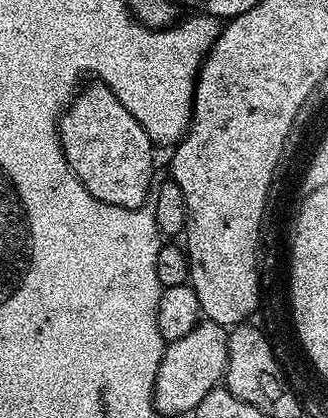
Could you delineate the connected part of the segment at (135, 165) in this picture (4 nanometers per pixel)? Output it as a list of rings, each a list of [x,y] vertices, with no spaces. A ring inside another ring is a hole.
[[[99,81],[89,82],[60,117],[60,144],[70,169],[80,178],[88,192],[98,197],[98,201],[106,205],[118,205],[122,209],[143,207],[149,202],[150,192],[154,187],[152,139],[153,136],[141,125],[140,120],[132,116],[132,111],[126,109],[126,105],[118,101],[118,97],[114,97],[105,83]]]

